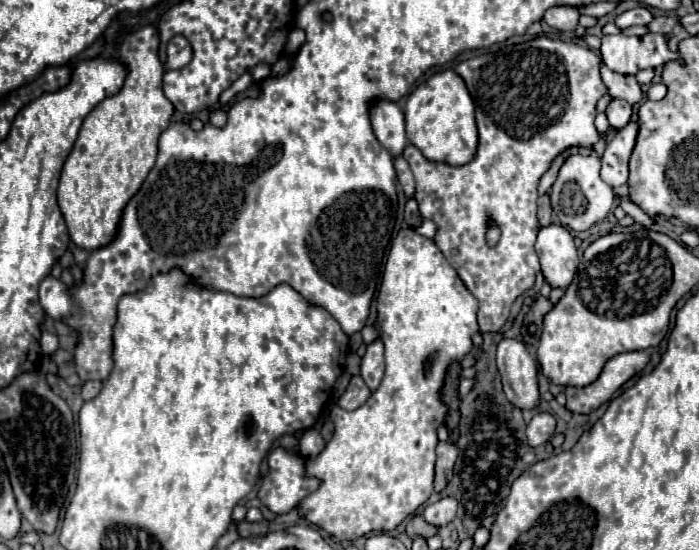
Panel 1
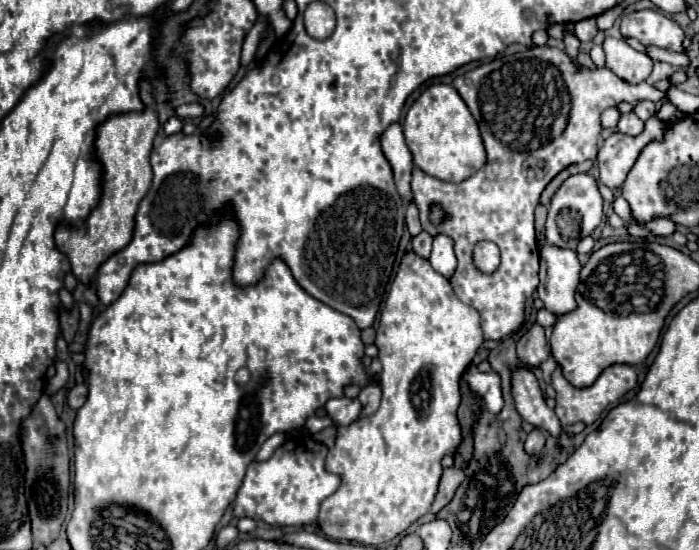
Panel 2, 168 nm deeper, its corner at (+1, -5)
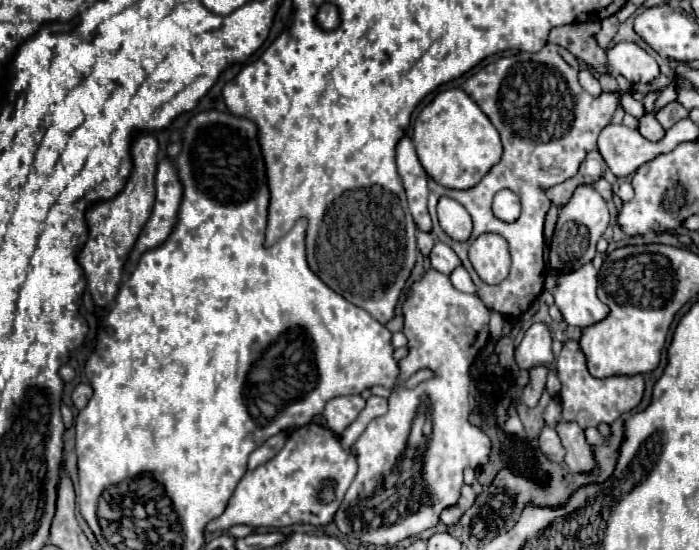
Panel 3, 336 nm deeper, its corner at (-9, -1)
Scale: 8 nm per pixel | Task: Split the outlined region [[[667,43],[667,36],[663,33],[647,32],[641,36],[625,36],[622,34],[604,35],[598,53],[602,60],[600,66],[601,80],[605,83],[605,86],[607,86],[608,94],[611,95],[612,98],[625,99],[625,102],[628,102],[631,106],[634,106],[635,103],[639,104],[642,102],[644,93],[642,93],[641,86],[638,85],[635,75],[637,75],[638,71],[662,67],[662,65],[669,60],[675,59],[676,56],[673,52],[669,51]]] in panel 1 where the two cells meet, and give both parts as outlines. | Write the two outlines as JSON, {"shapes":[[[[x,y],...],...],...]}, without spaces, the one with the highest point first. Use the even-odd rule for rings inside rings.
{"shapes":[[[[647,32],[641,36],[608,34],[602,37],[599,56],[609,69],[622,75],[637,75],[638,71],[662,67],[675,54],[669,51],[667,36]]],[[[605,63],[600,66],[601,80],[607,86],[607,92],[612,98],[625,99],[625,102],[634,106],[635,103],[642,102],[644,93],[638,85],[635,76],[622,75],[609,69]]]]}

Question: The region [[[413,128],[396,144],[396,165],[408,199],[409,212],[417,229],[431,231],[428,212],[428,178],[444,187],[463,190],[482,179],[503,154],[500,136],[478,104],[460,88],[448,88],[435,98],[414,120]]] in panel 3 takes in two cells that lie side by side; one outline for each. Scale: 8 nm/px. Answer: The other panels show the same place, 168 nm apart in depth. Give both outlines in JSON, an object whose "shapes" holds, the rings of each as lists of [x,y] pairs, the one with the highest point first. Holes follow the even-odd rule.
{"shapes":[[[[461,87],[438,92],[413,126],[409,133],[422,168],[444,187],[463,190],[478,184],[503,154],[496,128]]],[[[410,133],[402,136],[396,144],[396,165],[408,199],[409,212],[417,229],[431,231],[432,222],[428,212],[428,173],[418,158]]]]}

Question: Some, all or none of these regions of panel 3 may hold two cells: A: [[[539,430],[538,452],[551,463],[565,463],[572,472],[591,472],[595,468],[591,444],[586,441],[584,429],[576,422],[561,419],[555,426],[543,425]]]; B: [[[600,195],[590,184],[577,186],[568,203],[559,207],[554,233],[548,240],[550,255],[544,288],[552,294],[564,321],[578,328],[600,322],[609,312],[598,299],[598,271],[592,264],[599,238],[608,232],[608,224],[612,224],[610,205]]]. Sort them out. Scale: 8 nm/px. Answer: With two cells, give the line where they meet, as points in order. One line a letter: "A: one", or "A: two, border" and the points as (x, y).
A: two, border (553, 427), (564, 450), (563, 462)
B: two, border (591, 262), (588, 261), (569, 270), (548, 268)

